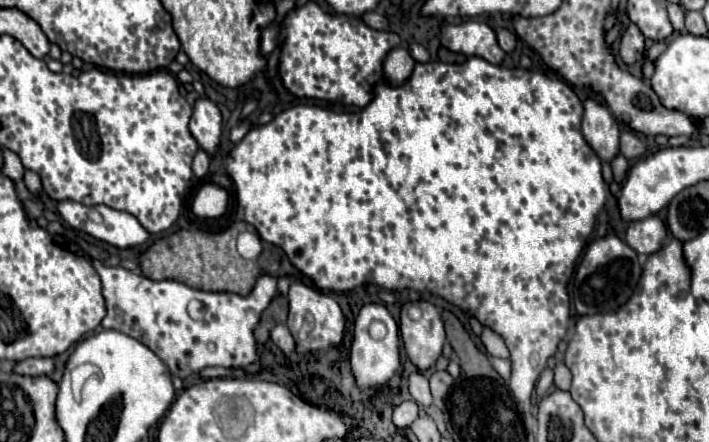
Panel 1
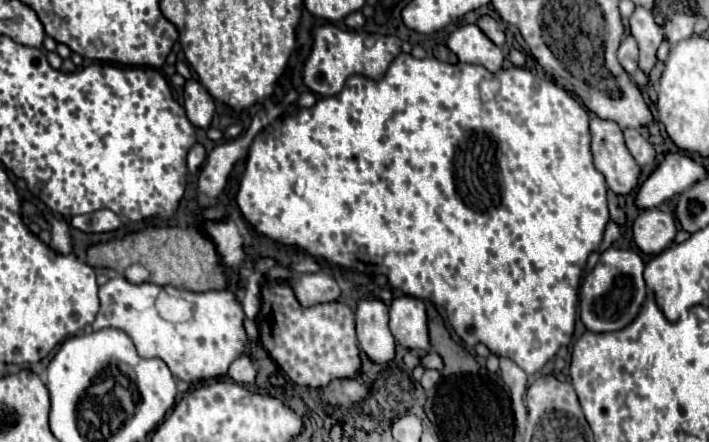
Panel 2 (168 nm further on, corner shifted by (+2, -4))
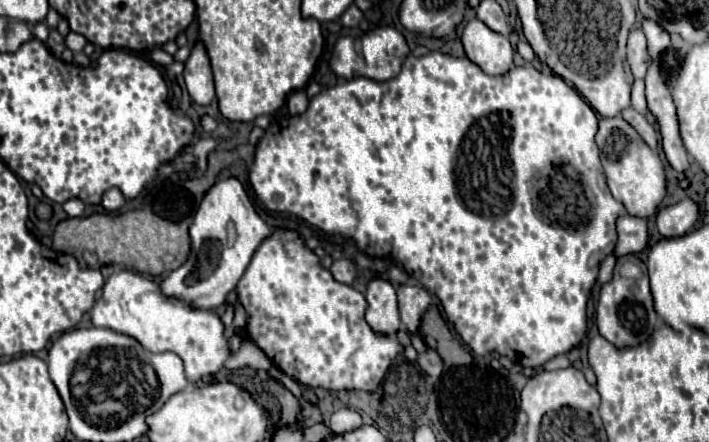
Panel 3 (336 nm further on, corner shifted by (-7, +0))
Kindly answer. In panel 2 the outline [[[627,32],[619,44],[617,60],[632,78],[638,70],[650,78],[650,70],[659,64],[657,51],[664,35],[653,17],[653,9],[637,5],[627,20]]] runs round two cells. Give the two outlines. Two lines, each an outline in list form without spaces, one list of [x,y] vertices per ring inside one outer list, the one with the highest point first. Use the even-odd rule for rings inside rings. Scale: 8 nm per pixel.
[[[637,5],[629,20],[627,32],[639,46],[639,70],[650,78],[654,64],[658,66],[657,51],[663,40],[664,31],[660,29],[653,17],[653,9],[646,9]]]
[[[627,33],[621,40],[621,44],[619,44],[617,60],[620,61],[622,68],[624,68],[627,74],[629,74],[632,78],[639,70],[638,59],[639,46],[636,43],[635,38]]]

